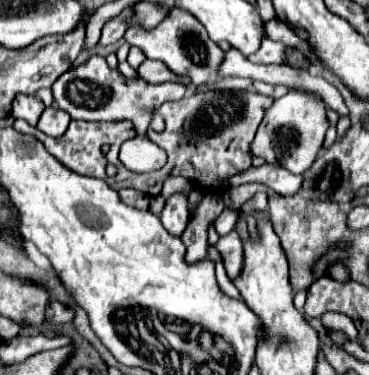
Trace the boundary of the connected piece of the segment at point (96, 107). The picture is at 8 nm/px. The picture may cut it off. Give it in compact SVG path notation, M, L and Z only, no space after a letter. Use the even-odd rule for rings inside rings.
M92 56L85 64L81 64L66 74L62 74L54 86L54 104L68 112L76 120L132 120L136 130L146 130L150 122L150 110L158 108L162 102L182 98L186 88L178 82L162 82L150 84L142 78L128 80L118 70L110 70L106 60L100 56Z

